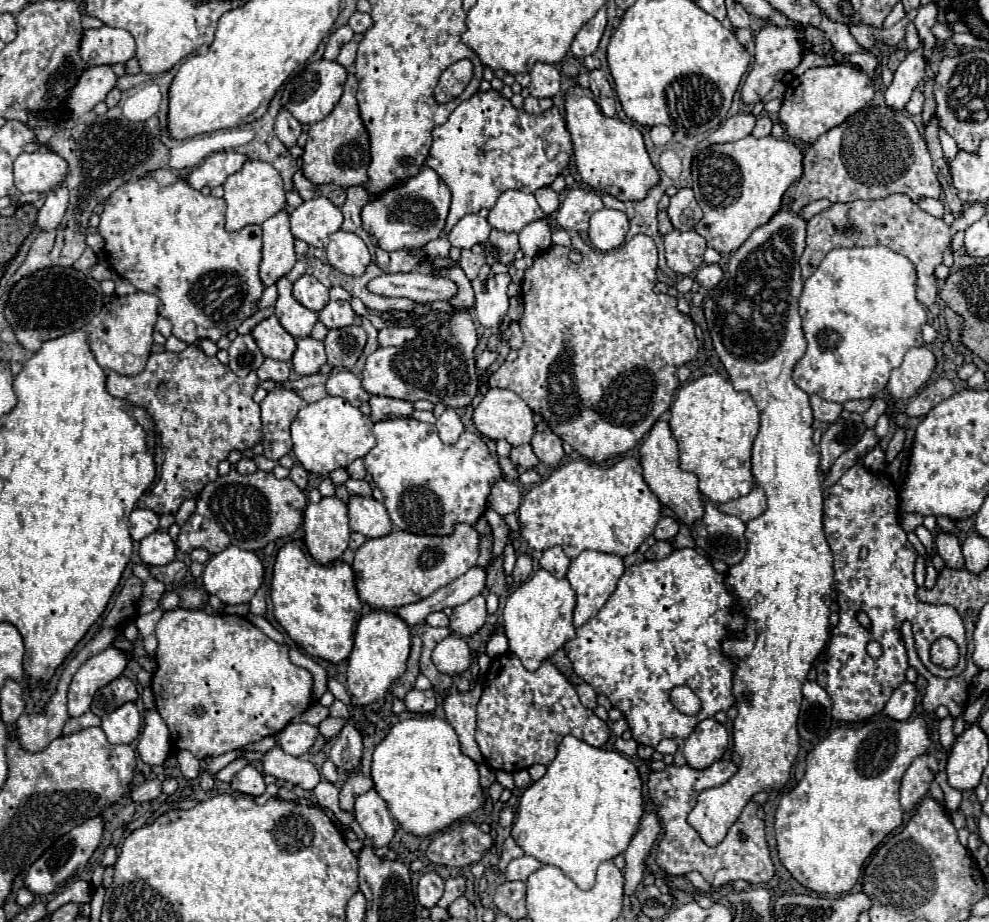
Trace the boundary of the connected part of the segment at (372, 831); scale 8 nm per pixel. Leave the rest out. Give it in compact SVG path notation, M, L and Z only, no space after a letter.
M371 788L367 794L361 794L355 802L355 820L363 828L369 840L375 846L387 846L395 834L393 816L385 800Z

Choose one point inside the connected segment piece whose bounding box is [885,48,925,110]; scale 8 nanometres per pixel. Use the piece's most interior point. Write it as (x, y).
(910, 72)

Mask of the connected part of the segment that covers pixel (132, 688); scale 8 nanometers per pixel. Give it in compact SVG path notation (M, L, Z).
M119 676L111 684L97 690L97 694L93 698L93 704L91 704L91 712L99 718L105 718L113 710L117 710L121 704L135 702L137 698L139 698L137 686L129 678Z

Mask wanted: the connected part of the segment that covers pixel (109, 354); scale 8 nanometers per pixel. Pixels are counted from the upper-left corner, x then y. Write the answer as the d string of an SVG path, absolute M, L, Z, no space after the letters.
M135 292L127 296L117 296L101 308L101 312L87 324L89 344L101 368L115 370L123 376L139 374L145 368L145 362L153 346L153 328L157 322L159 298L149 292Z

